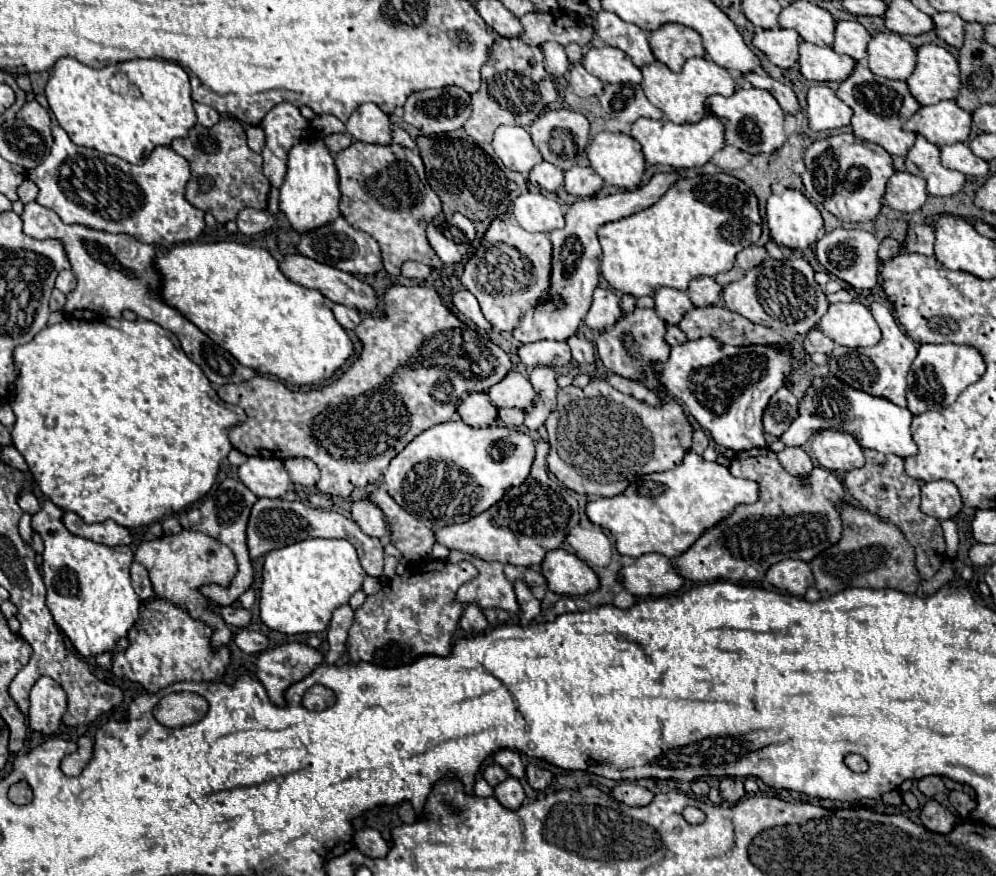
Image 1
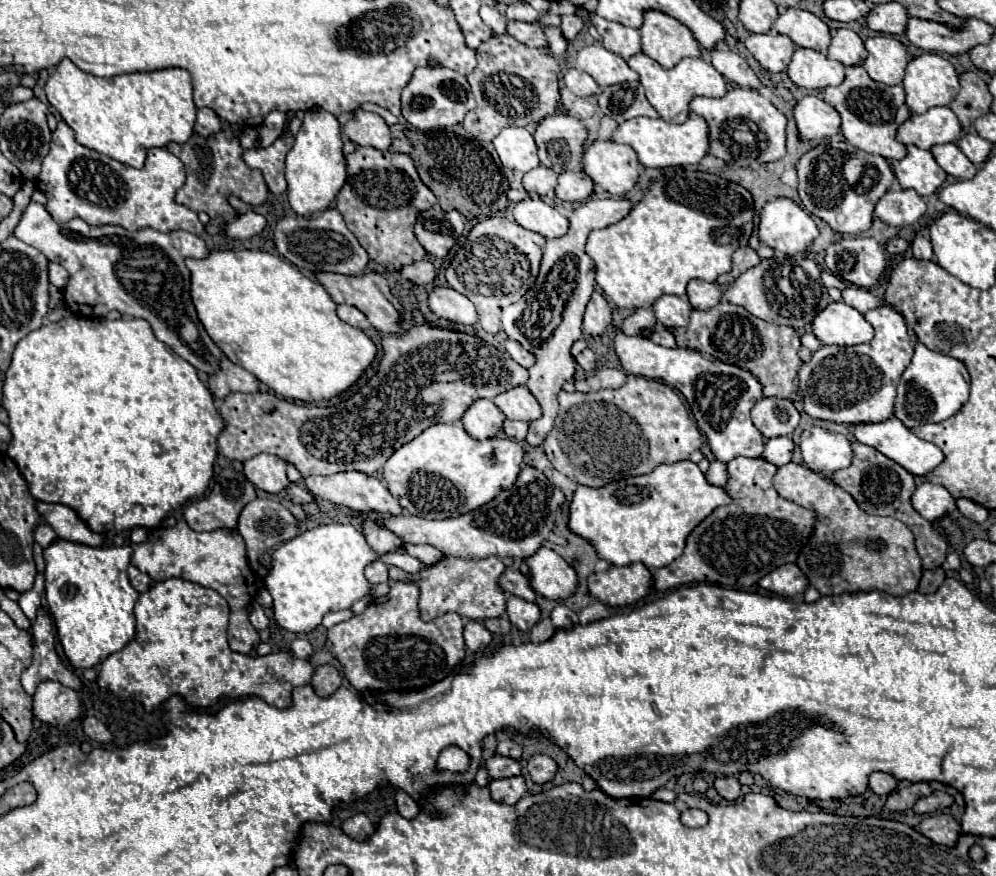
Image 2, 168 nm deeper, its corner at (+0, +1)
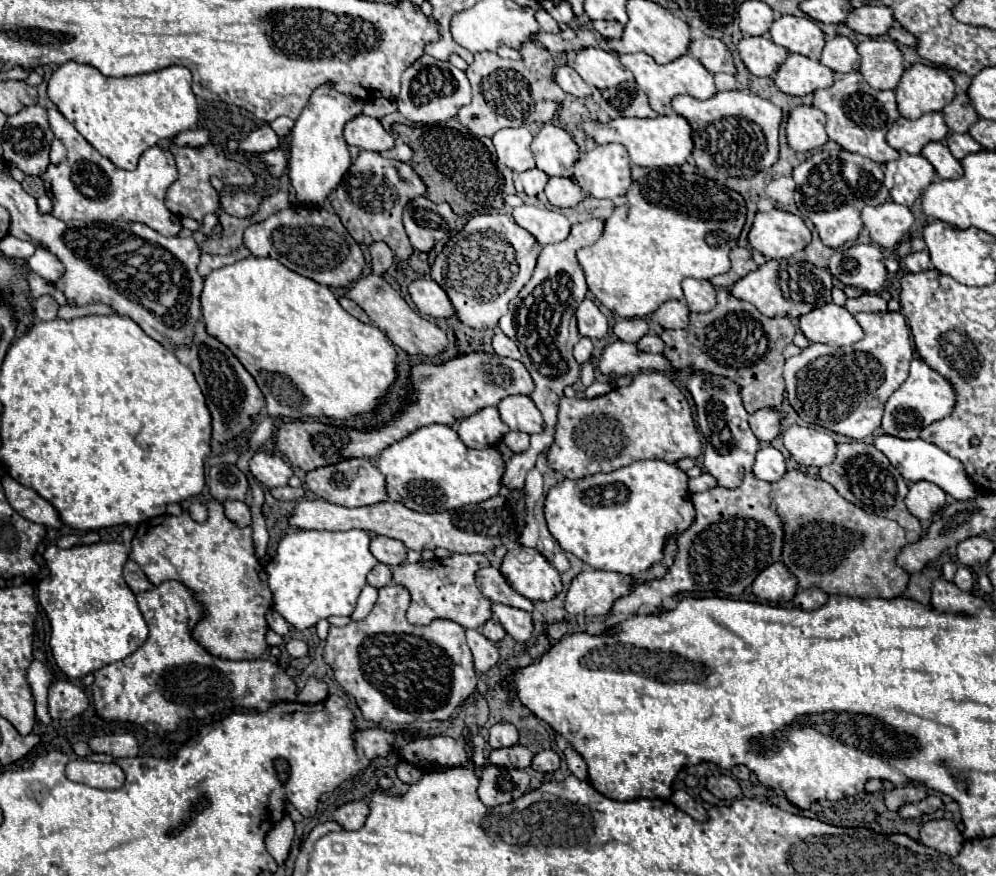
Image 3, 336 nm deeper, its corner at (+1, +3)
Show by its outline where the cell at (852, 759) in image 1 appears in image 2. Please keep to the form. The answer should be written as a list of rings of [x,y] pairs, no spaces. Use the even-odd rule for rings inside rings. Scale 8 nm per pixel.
[[[873,772],[869,776],[869,789],[879,796],[889,795],[897,784],[898,780],[883,772]]]

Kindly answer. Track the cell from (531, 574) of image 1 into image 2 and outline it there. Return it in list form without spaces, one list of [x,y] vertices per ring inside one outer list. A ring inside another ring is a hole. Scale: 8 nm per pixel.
[[[512,568],[504,570],[502,576],[500,576],[500,580],[498,580],[498,584],[500,584],[500,588],[504,592],[514,594],[514,596],[526,600],[526,602],[534,602],[536,600],[536,592],[530,588],[528,578],[522,576],[520,570],[512,570]]]

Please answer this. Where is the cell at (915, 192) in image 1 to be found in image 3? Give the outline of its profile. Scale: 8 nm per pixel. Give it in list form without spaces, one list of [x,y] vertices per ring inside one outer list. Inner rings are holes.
[[[891,200],[881,206],[865,206],[861,218],[873,242],[889,250],[901,242],[915,222],[915,216],[907,206],[899,206]]]

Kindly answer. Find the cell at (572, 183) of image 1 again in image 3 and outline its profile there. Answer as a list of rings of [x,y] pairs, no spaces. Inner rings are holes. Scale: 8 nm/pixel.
[[[553,176],[553,178],[549,178],[545,194],[547,194],[549,202],[553,206],[559,206],[559,208],[577,206],[585,198],[581,186],[573,178],[567,178],[567,176]]]

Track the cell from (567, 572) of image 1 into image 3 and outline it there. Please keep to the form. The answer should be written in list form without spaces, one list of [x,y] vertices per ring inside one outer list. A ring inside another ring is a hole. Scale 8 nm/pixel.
[[[517,546],[509,550],[501,564],[501,572],[511,588],[531,602],[553,600],[563,588],[561,574],[537,548]]]

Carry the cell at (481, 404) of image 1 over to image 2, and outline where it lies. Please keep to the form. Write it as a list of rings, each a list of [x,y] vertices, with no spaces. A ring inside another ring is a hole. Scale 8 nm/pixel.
[[[476,400],[462,418],[464,430],[476,440],[498,436],[502,432],[502,422],[504,414],[492,400]]]

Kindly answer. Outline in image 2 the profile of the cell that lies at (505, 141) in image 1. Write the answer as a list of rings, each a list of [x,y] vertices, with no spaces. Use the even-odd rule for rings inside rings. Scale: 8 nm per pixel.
[[[504,128],[494,138],[494,148],[502,166],[510,170],[530,172],[540,164],[534,138],[526,128]]]

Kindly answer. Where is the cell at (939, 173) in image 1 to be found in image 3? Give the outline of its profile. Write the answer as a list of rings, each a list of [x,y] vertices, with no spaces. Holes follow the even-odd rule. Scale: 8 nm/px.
[[[901,152],[901,158],[895,162],[887,162],[885,164],[885,186],[891,192],[891,200],[897,204],[905,204],[905,206],[913,206],[913,202],[921,196],[921,192],[935,180],[935,168],[931,166],[931,162],[927,158],[923,158],[921,154],[913,156],[907,152]]]

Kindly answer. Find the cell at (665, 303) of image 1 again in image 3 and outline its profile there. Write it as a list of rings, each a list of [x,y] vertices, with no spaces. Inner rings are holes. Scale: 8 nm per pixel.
[[[667,300],[653,312],[653,320],[663,328],[685,328],[689,324],[689,308],[685,302]]]

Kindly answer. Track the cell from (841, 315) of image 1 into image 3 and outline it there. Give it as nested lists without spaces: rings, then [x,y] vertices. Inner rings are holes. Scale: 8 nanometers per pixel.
[[[833,302],[801,316],[799,326],[801,332],[811,342],[821,342],[831,346],[847,346],[863,338],[863,328],[855,320],[855,316],[845,306],[837,306]]]

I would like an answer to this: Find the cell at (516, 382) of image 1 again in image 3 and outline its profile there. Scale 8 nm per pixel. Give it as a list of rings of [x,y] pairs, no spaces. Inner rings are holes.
[[[507,396],[499,402],[499,412],[503,422],[511,430],[521,430],[527,434],[535,434],[543,430],[543,416],[535,402],[529,396]]]

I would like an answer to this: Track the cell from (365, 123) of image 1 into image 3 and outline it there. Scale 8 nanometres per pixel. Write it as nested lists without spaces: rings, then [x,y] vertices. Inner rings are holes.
[[[359,114],[345,124],[345,140],[351,146],[373,152],[385,152],[393,148],[393,136],[377,118],[365,114]]]

